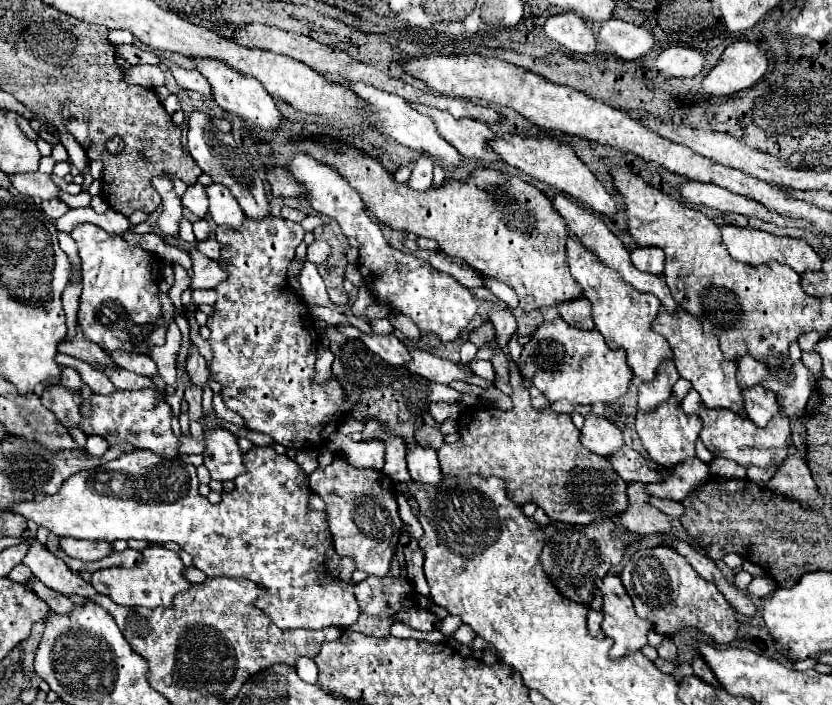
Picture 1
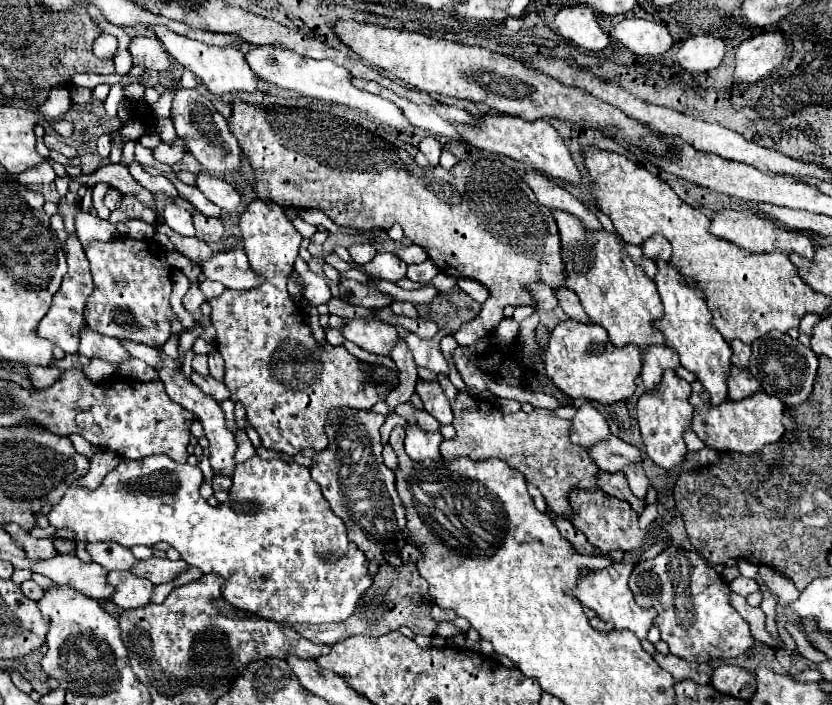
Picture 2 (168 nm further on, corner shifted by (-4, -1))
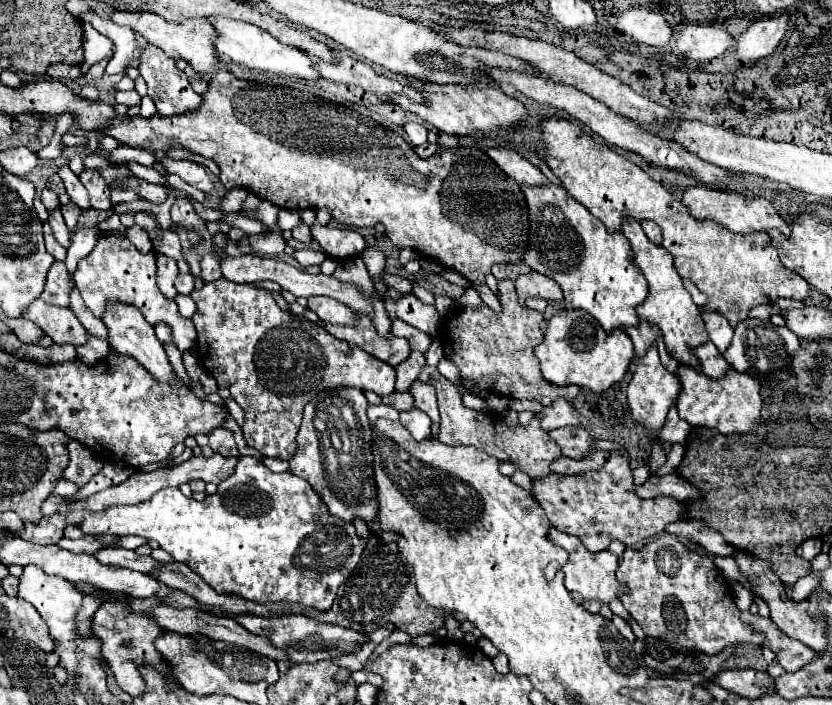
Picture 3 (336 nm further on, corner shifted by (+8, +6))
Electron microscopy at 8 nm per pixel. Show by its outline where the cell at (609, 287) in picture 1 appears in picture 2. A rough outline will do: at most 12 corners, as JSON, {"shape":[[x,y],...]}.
{"shape":[[552,210],[564,286],[614,346],[664,344],[624,242]]}

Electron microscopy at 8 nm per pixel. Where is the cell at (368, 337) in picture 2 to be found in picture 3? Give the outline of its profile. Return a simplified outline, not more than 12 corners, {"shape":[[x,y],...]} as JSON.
{"shape":[[310,297],[320,321],[352,325],[358,313],[332,297]]}

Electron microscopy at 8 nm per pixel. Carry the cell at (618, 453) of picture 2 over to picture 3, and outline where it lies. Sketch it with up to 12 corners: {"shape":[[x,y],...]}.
{"shape":[[584,427],[550,431],[562,453],[584,459],[598,441]]}

